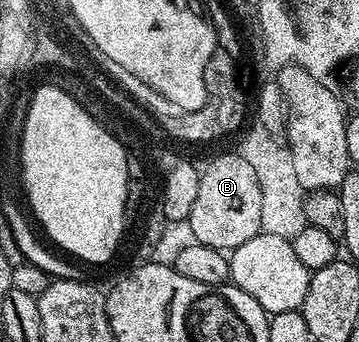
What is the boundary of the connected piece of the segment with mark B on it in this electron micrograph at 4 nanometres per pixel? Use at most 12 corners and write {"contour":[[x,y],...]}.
{"contour":[[237,152],[201,170],[188,220],[231,252],[262,233],[259,181]]}

